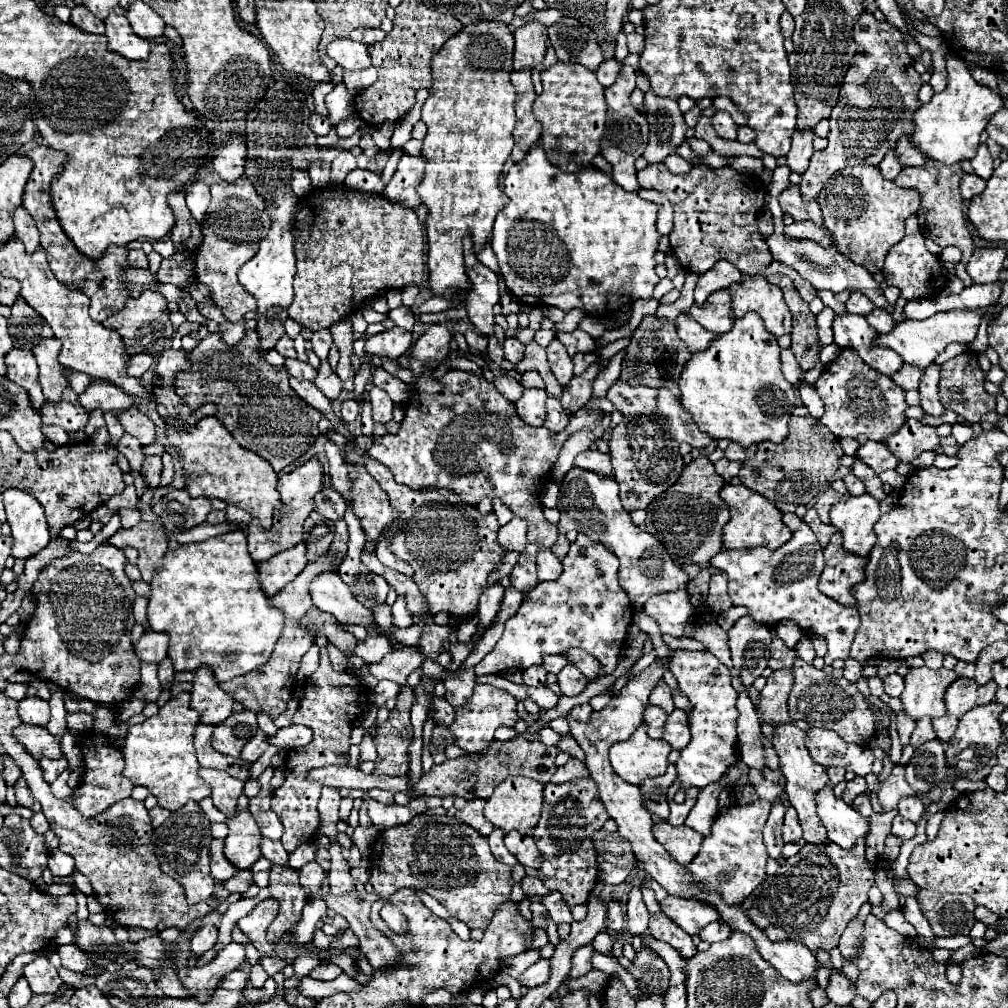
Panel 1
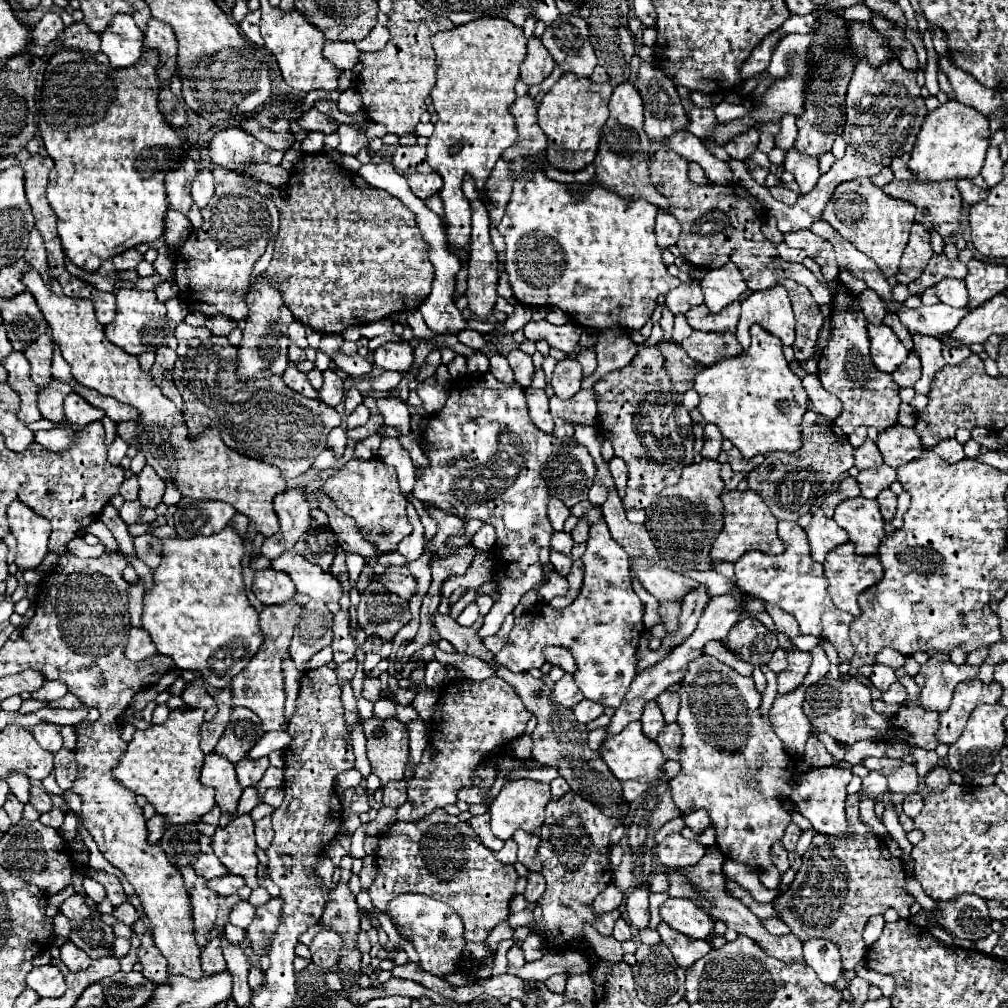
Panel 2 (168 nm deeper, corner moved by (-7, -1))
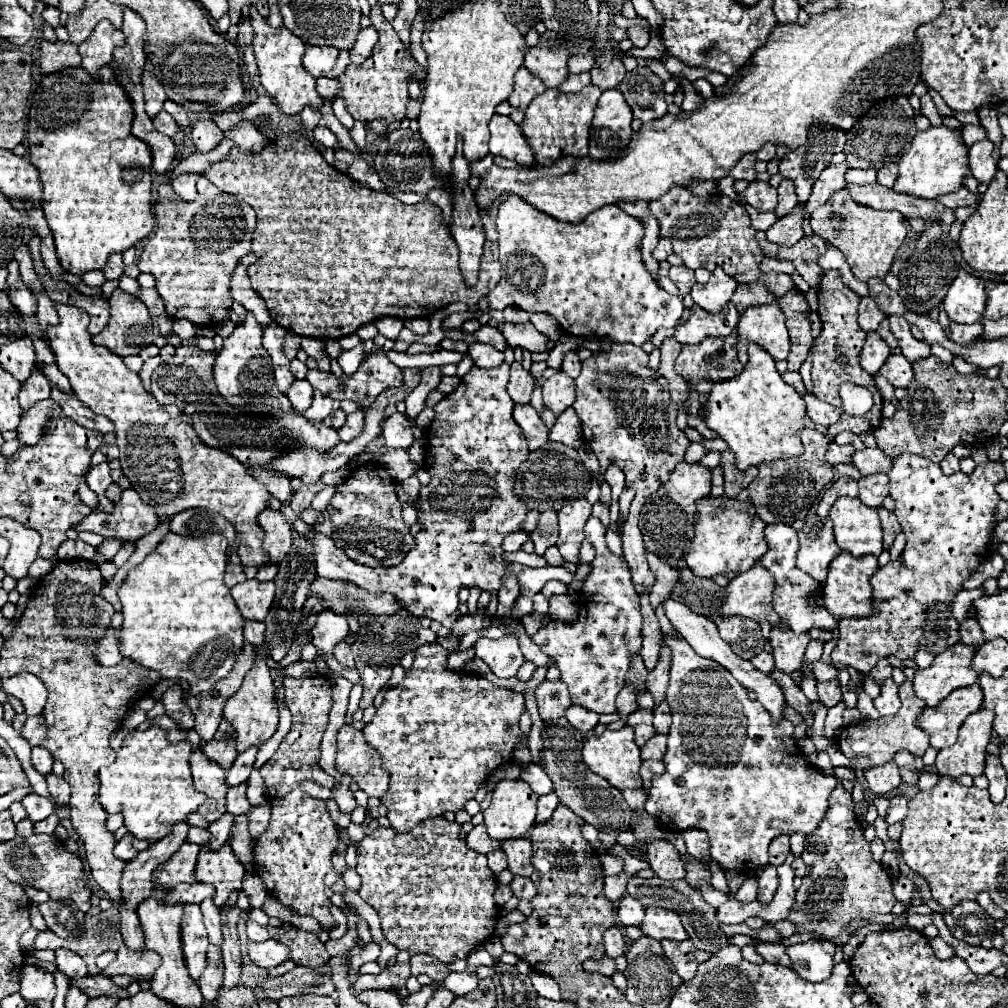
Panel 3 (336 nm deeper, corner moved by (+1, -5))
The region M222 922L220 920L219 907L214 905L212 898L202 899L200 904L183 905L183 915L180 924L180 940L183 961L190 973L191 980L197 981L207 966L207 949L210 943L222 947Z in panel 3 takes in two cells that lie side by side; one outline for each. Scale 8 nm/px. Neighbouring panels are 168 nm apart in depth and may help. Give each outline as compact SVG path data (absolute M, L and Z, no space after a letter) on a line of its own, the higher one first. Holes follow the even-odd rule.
M212 898L202 899L199 904L202 911L203 923L205 924L210 943L222 947L222 922L220 920L219 907L214 905Z
M198 904L183 905L180 924L180 940L183 961L191 980L197 981L207 966L207 949L210 944Z

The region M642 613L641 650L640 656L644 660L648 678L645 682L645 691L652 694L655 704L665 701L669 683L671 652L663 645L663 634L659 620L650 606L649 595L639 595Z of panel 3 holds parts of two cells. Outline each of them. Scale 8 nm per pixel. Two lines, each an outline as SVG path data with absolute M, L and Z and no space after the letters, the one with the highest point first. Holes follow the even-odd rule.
M643 593L643 595L639 595L639 600L643 626L641 629L641 650L638 654L644 660L645 670L652 671L661 656L663 634L658 623L659 620L650 606L649 595Z
M662 645L661 656L655 668L648 672L645 682L645 691L652 694L655 704L665 701L669 683L669 671L671 665L671 652L668 647Z

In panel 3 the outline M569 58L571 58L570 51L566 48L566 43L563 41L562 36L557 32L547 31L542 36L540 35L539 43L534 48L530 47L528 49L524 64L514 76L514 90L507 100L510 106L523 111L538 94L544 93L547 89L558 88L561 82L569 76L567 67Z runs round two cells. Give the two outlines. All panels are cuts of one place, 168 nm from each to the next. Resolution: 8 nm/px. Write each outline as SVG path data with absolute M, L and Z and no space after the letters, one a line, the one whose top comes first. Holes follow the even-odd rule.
M554 31L540 35L539 43L529 48L523 66L545 84L546 89L555 89L569 76L570 51L562 36Z
M523 65L516 72L514 80L514 90L507 100L514 109L525 110L535 96L547 90L545 84L538 77L532 75L530 71L527 71Z

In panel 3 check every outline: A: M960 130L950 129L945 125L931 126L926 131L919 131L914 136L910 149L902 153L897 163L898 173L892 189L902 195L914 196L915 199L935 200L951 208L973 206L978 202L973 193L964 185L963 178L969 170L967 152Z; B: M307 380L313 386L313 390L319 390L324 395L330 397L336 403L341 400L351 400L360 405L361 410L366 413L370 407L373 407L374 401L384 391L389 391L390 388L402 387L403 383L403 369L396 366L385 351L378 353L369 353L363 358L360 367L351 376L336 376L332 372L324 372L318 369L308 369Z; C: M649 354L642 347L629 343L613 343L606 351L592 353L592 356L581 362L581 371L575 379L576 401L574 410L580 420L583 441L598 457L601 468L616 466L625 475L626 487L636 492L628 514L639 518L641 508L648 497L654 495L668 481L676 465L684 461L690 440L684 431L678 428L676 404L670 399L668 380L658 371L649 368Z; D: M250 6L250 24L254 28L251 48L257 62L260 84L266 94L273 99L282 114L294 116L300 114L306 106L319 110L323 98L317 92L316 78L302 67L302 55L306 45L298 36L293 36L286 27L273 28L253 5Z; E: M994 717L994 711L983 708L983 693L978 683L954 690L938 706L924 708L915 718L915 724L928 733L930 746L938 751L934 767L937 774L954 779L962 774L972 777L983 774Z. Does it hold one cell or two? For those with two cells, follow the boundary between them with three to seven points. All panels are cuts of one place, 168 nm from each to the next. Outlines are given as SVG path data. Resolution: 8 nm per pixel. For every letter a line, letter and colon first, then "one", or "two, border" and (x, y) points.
A: two, border (963, 185), (953, 192), (939, 195), (936, 198)
B: one
C: one
D: one
E: two, border (982, 707), (976, 709), (959, 726), (955, 742), (938, 751)

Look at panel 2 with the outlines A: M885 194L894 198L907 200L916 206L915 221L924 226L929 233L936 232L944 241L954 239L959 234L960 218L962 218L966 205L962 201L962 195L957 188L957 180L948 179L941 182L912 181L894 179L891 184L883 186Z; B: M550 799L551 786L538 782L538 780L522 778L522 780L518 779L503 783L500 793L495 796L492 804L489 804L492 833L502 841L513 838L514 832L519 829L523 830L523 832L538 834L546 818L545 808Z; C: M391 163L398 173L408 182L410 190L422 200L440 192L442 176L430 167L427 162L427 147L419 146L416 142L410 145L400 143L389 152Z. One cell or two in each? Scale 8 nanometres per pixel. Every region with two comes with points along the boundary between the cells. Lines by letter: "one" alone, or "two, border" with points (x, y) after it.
A: one
B: one
C: one

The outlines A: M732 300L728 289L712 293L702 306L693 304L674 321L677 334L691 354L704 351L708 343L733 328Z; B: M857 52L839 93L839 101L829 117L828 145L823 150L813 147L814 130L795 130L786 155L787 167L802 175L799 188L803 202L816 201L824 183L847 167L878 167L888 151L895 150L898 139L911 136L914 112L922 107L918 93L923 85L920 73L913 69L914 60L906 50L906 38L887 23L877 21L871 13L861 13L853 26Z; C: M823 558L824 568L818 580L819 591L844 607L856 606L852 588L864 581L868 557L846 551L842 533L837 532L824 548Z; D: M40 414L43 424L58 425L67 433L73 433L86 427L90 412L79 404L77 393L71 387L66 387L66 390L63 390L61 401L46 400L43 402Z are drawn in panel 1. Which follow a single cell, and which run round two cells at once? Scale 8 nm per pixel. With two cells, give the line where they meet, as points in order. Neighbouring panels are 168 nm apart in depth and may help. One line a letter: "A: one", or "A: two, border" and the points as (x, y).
A: two, border (688, 311), (697, 322), (711, 333), (719, 334)
B: two, border (816, 150), (810, 156), (808, 167), (802, 173), (802, 176)
C: one
D: one

